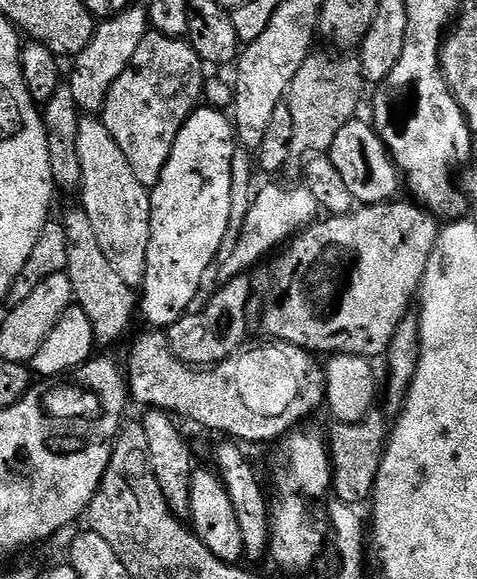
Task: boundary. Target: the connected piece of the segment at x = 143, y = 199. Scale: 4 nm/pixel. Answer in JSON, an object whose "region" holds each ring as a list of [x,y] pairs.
{"region":[[[87,115],[80,120],[77,149],[83,171],[81,208],[89,215],[104,249],[123,272],[123,278],[132,283],[142,282],[151,238],[151,194],[148,186],[137,179],[125,151],[98,116]]]}

